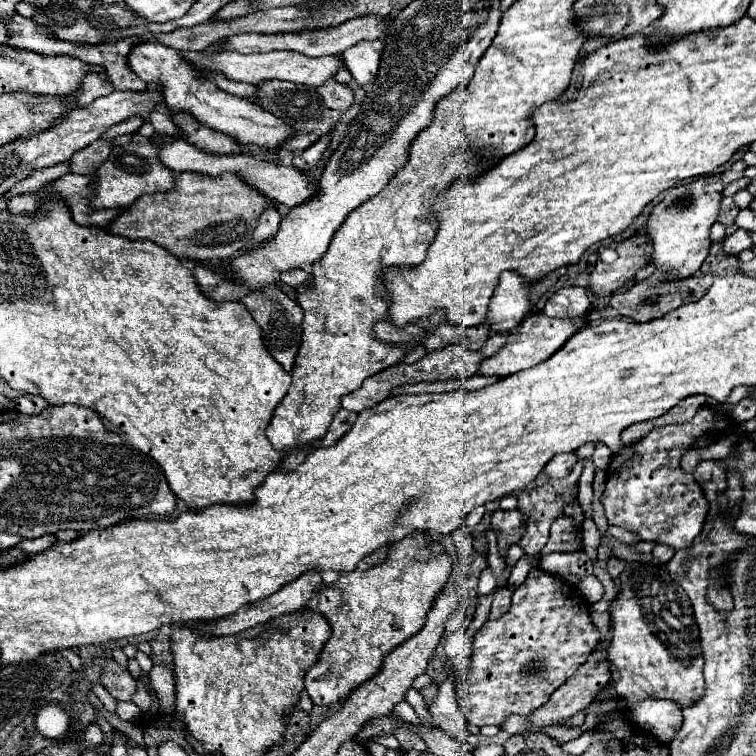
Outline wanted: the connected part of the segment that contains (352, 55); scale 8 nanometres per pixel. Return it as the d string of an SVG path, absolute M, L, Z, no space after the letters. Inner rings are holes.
M372 40L372 42L358 42L344 50L342 58L346 68L350 70L352 78L358 82L358 86L366 86L368 82L376 80L378 68L380 68L380 56L382 56L382 42Z

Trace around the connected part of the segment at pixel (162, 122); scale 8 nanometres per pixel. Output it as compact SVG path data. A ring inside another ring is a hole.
M154 110L150 116L152 126L156 128L156 132L160 134L172 134L172 136L180 136L180 128L176 126L176 122L170 118L170 114L166 110Z

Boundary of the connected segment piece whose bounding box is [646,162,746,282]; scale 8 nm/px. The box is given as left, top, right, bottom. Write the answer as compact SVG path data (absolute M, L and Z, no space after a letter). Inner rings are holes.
M736 162L730 166L730 170L724 170L720 174L702 176L702 182L688 182L674 186L664 192L662 202L658 202L648 218L646 234L650 238L650 266L658 272L666 272L666 282L678 282L682 278L692 276L704 262L710 240L708 230L716 222L718 208L720 208L720 192L726 184L742 176L742 170L746 168L744 162Z

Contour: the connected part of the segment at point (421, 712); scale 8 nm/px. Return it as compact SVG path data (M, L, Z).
M410 688L404 699L412 706L417 715L425 722L433 725L428 708L425 706L423 696L414 688Z

